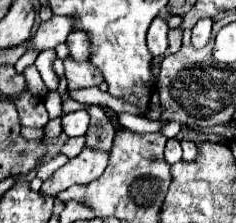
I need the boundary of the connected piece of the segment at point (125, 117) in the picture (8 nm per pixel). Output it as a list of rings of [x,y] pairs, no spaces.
[[[119,114],[119,122],[139,134],[145,132],[161,132],[161,128],[167,124],[165,120],[149,120],[145,116],[133,116],[133,114]]]

